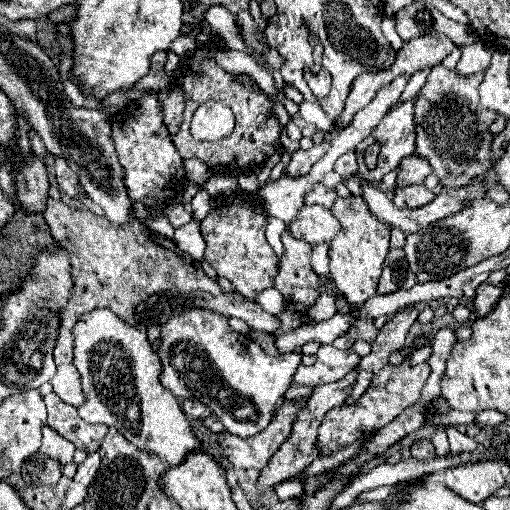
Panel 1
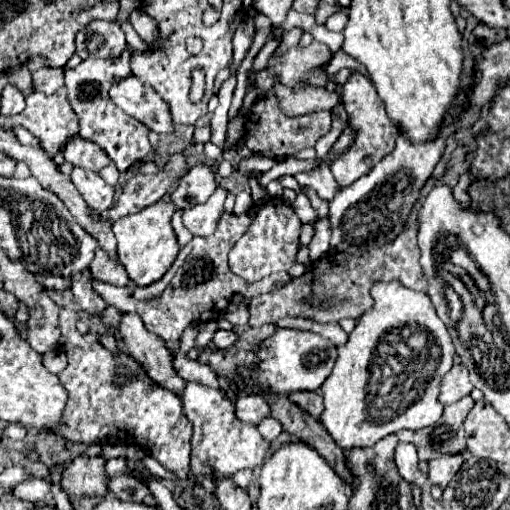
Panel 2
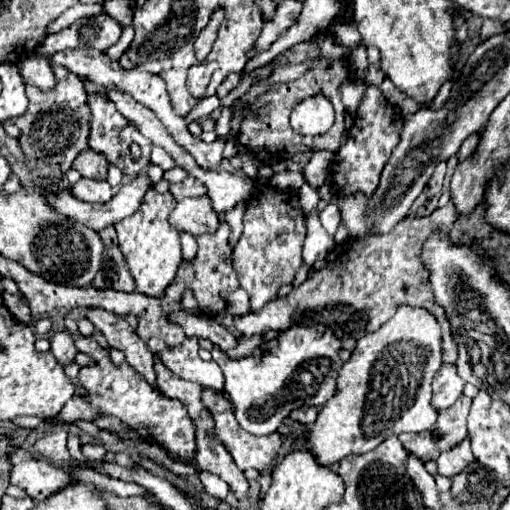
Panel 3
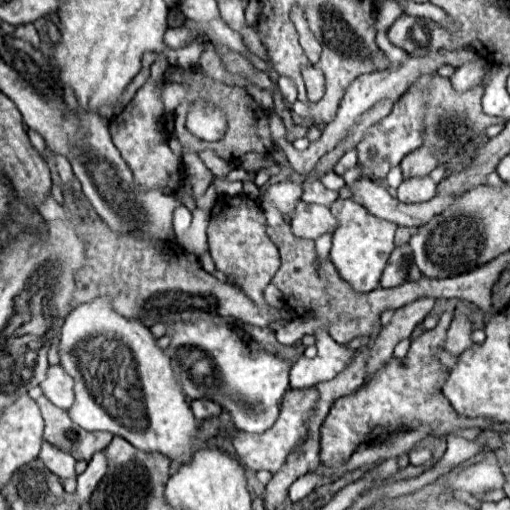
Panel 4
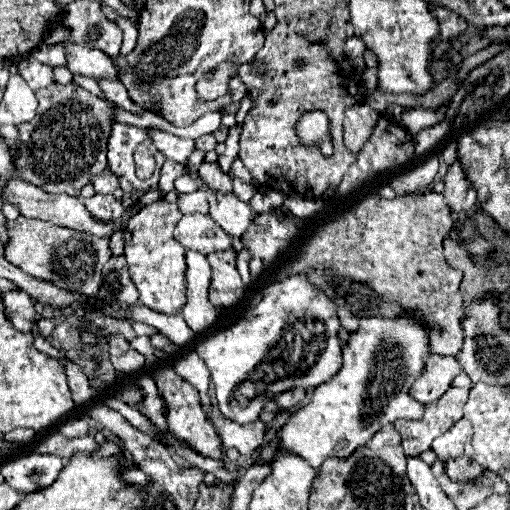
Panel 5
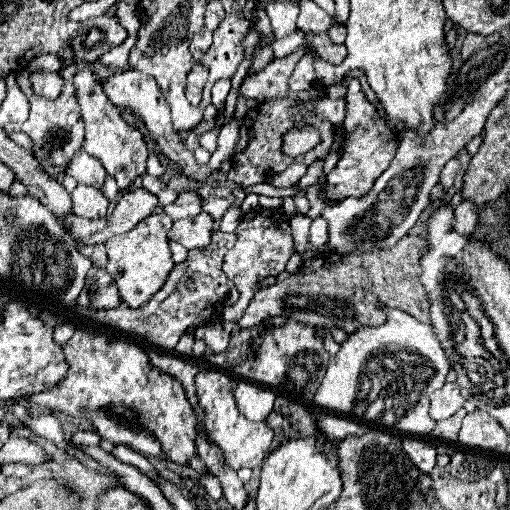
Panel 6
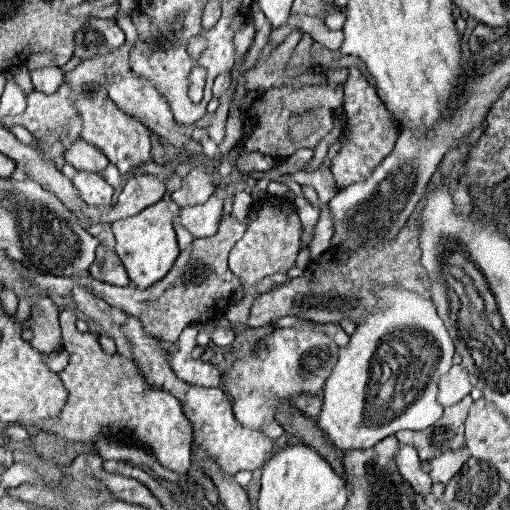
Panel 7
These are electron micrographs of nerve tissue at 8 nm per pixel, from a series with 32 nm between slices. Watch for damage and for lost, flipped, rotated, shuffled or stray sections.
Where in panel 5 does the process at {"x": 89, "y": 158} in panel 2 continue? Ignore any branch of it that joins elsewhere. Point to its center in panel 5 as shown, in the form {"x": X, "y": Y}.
{"x": 106, "y": 183}

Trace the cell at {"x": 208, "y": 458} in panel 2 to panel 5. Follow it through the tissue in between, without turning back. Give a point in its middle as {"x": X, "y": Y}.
{"x": 244, "y": 438}

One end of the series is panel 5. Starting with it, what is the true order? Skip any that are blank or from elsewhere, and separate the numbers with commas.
5, 1, 3, 4, 6, 7, 2

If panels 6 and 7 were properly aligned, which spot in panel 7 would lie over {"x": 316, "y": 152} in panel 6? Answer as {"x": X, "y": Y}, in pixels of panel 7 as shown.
{"x": 319, "y": 137}

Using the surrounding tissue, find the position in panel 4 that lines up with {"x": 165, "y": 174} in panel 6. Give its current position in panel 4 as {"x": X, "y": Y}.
{"x": 337, "y": 162}

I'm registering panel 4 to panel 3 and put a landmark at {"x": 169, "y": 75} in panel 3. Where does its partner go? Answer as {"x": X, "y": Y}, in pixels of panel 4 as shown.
{"x": 342, "y": 78}

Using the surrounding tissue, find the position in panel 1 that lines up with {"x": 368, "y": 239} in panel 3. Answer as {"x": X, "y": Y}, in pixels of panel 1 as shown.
{"x": 135, "y": 233}

